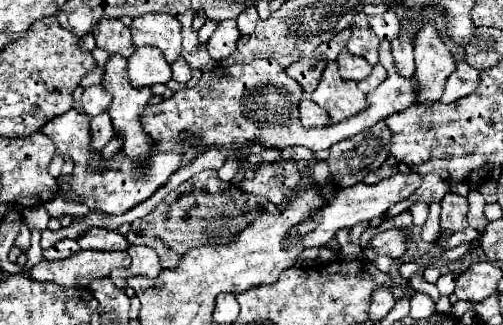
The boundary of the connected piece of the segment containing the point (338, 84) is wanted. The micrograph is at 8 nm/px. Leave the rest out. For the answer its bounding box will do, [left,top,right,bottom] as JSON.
[312,61,368,123]

